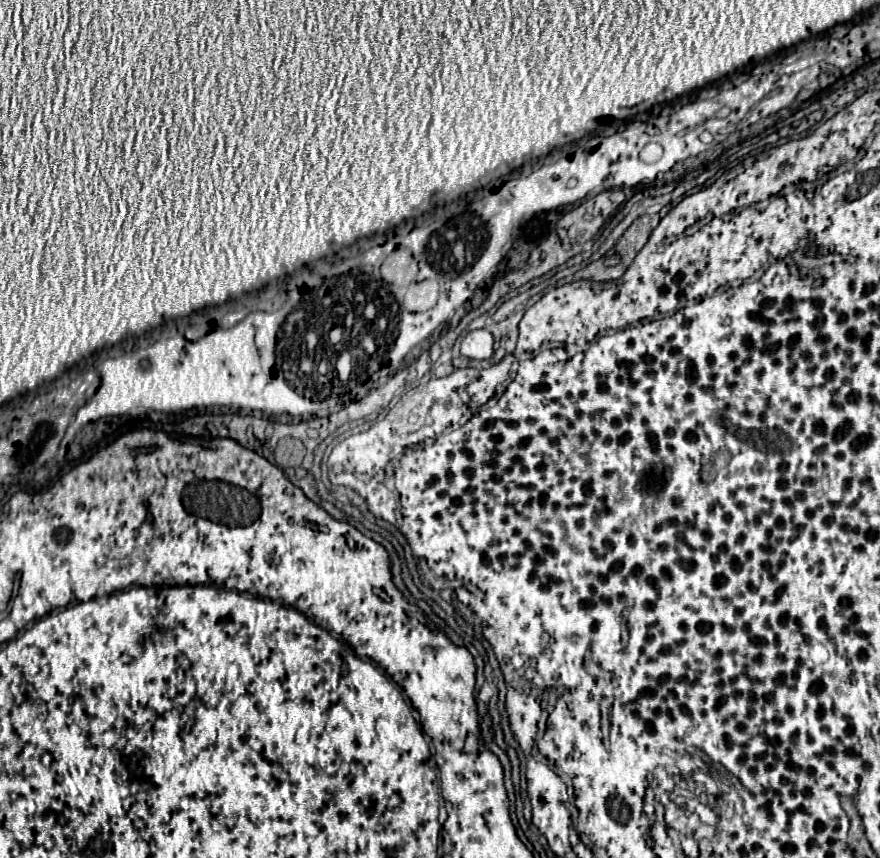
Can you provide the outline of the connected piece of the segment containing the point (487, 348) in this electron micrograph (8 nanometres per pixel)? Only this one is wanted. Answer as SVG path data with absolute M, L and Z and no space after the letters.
M488 329L470 331L462 341L460 353L468 359L490 359L494 353L494 335Z

